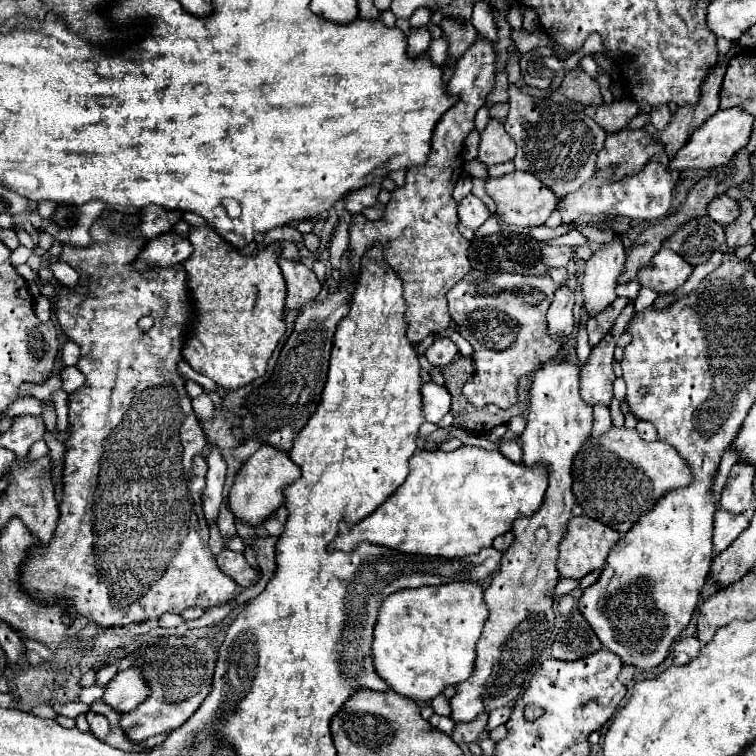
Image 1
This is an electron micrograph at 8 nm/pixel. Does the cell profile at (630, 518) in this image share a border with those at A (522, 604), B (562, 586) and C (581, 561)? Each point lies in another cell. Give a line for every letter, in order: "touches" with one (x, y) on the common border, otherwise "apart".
A: touches (571, 469)
B: apart
C: touches (602, 522)

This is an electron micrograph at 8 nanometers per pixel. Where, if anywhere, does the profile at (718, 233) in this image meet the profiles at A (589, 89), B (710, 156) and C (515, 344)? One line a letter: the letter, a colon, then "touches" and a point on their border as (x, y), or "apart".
A: apart
B: apart
C: apart

